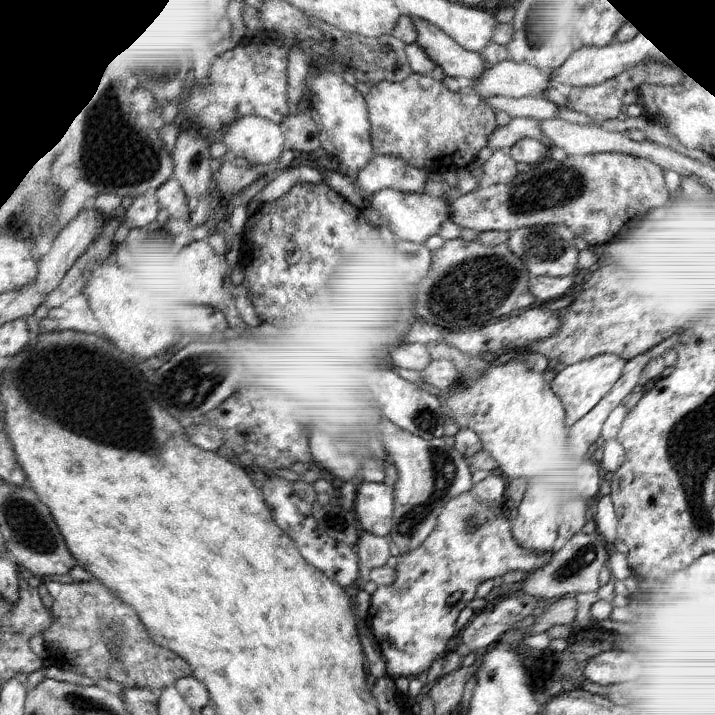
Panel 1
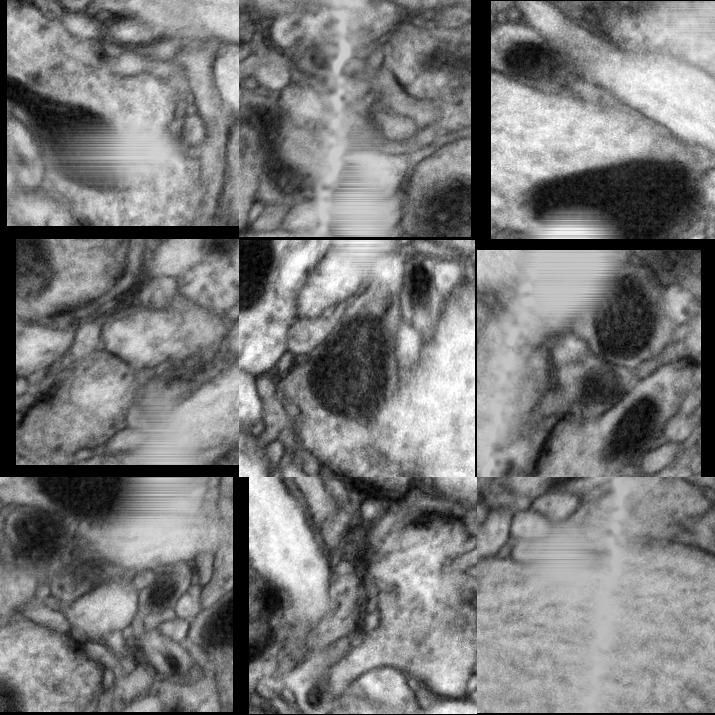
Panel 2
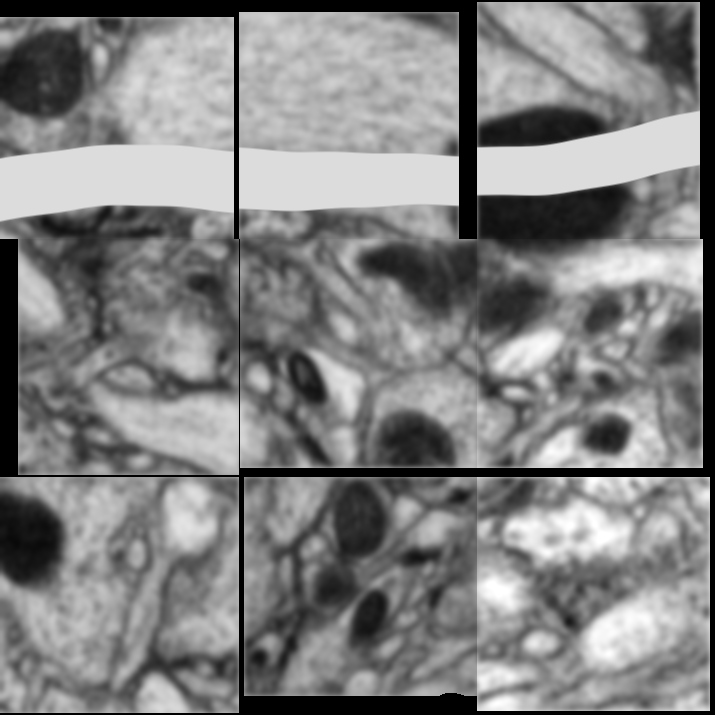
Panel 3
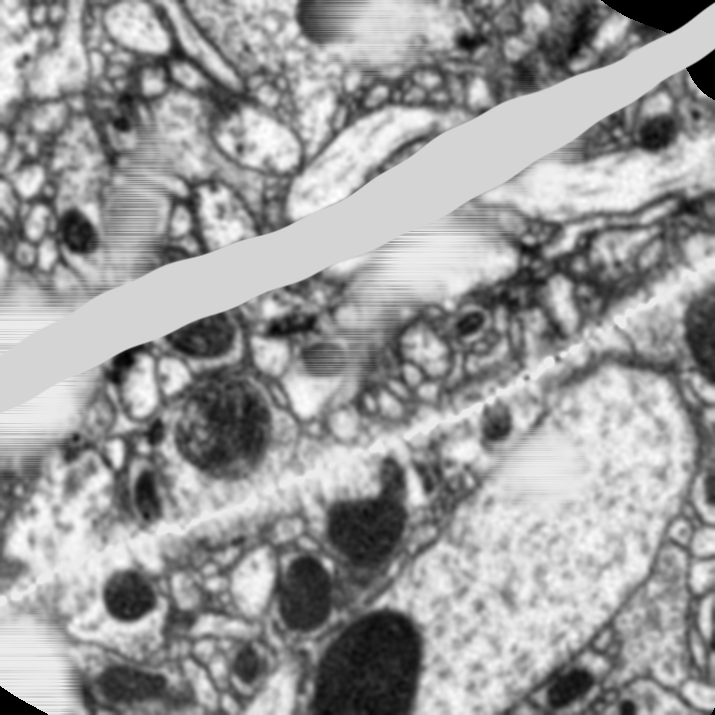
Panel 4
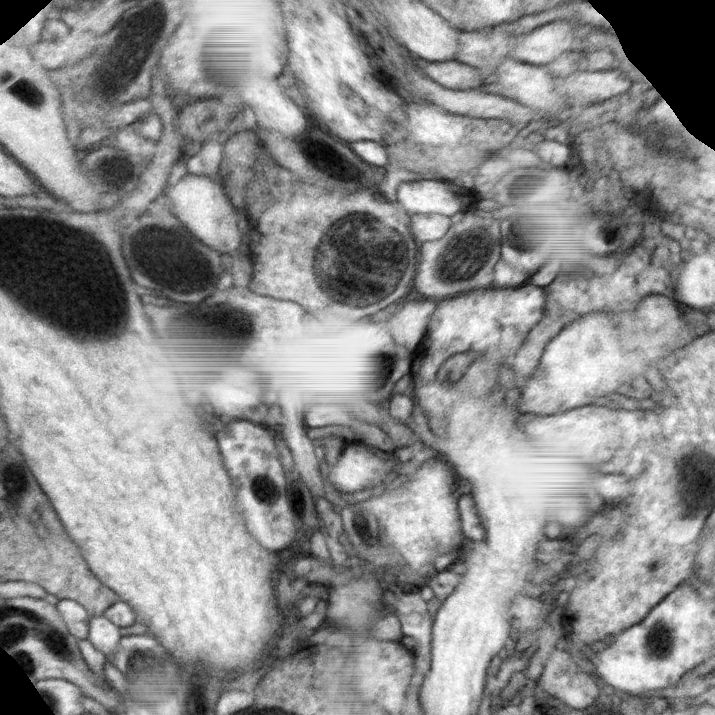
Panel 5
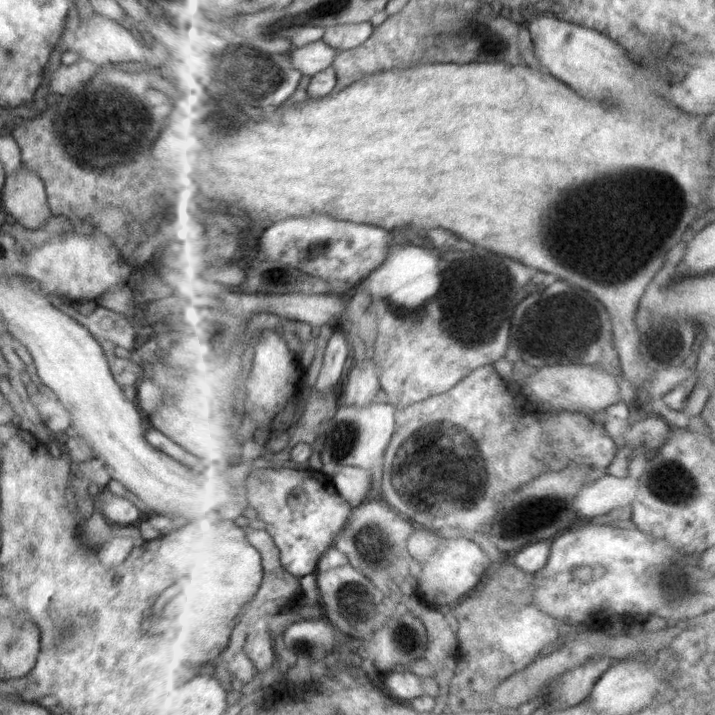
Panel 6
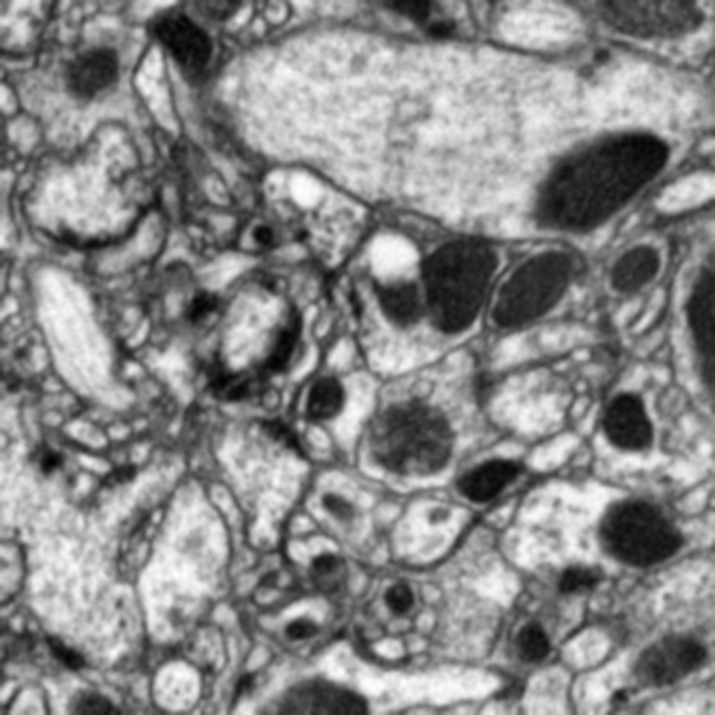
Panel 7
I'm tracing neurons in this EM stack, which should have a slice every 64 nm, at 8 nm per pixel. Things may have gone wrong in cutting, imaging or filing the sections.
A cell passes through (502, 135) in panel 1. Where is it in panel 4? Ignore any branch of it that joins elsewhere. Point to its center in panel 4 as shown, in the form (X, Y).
(0, 194)

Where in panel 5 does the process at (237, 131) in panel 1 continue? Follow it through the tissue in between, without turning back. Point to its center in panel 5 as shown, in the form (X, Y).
(269, 102)

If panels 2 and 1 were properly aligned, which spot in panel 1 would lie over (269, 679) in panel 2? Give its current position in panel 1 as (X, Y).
(610, 601)

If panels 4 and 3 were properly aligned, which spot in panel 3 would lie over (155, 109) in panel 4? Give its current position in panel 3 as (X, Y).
(220, 654)

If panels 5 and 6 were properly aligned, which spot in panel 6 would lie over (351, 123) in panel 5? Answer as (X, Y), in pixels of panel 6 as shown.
(569, 557)

